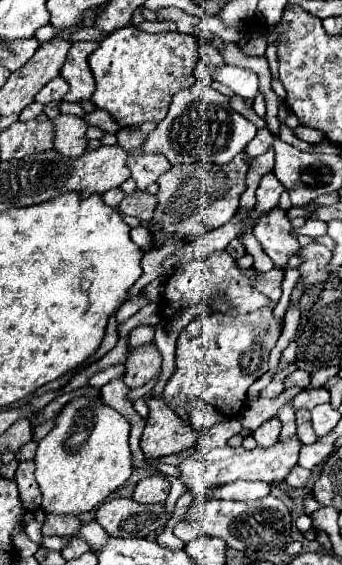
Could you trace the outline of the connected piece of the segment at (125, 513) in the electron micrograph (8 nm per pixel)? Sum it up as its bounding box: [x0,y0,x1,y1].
[96,499,168,537]

